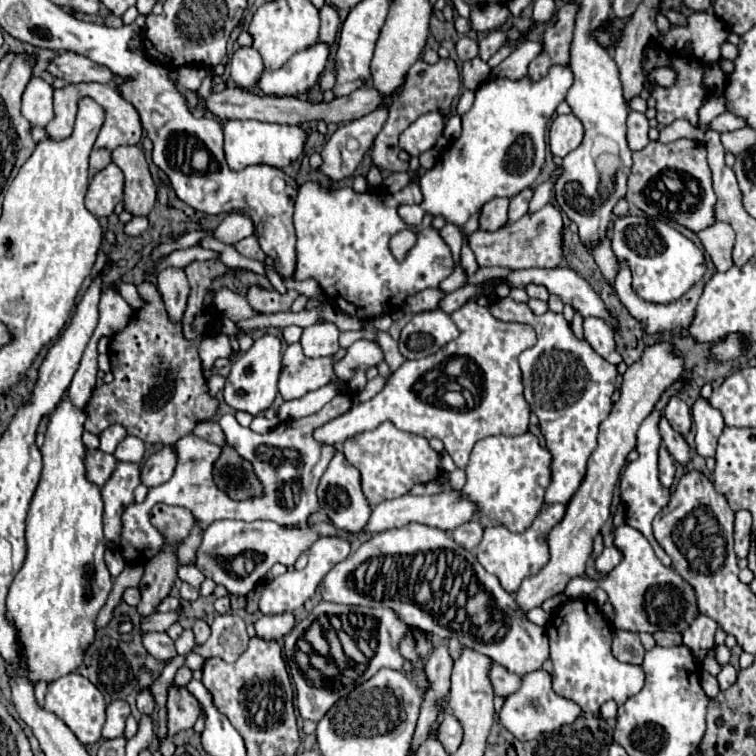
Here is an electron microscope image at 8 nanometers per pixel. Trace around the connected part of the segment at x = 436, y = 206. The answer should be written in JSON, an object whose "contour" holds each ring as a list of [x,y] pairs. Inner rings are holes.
{"contour":[[[562,65],[550,67],[548,75],[542,77],[540,81],[530,81],[530,77],[524,77],[520,81],[510,81],[510,79],[486,79],[478,89],[476,89],[476,99],[474,105],[468,113],[462,115],[462,133],[458,139],[454,139],[436,165],[432,169],[426,169],[418,181],[420,191],[424,195],[424,201],[420,205],[402,205],[398,209],[400,217],[408,225],[418,225],[424,217],[424,213],[430,215],[442,215],[446,223],[454,223],[462,227],[484,203],[488,203],[494,197],[514,197],[522,189],[530,187],[544,163],[546,155],[546,123],[554,115],[556,107],[564,101],[570,85],[572,85],[572,71]]]}

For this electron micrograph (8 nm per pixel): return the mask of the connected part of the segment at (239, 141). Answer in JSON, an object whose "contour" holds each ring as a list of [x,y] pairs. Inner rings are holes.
{"contour":[[[228,120],[224,124],[224,155],[232,171],[240,171],[248,165],[270,165],[282,169],[302,155],[306,139],[308,133],[296,125],[264,123],[256,120]]]}

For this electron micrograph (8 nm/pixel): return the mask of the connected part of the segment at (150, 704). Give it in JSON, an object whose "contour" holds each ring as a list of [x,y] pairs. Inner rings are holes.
{"contour":[[[142,689],[136,697],[136,705],[138,705],[138,711],[140,713],[154,713],[154,699],[150,695],[150,689]]]}

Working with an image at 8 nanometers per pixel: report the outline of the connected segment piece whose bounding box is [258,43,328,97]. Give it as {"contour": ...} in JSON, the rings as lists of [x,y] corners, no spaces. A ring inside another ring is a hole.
{"contour":[[[316,43],[306,51],[296,53],[284,67],[276,71],[264,71],[258,87],[264,95],[288,95],[296,97],[308,93],[326,67],[328,45]]]}

